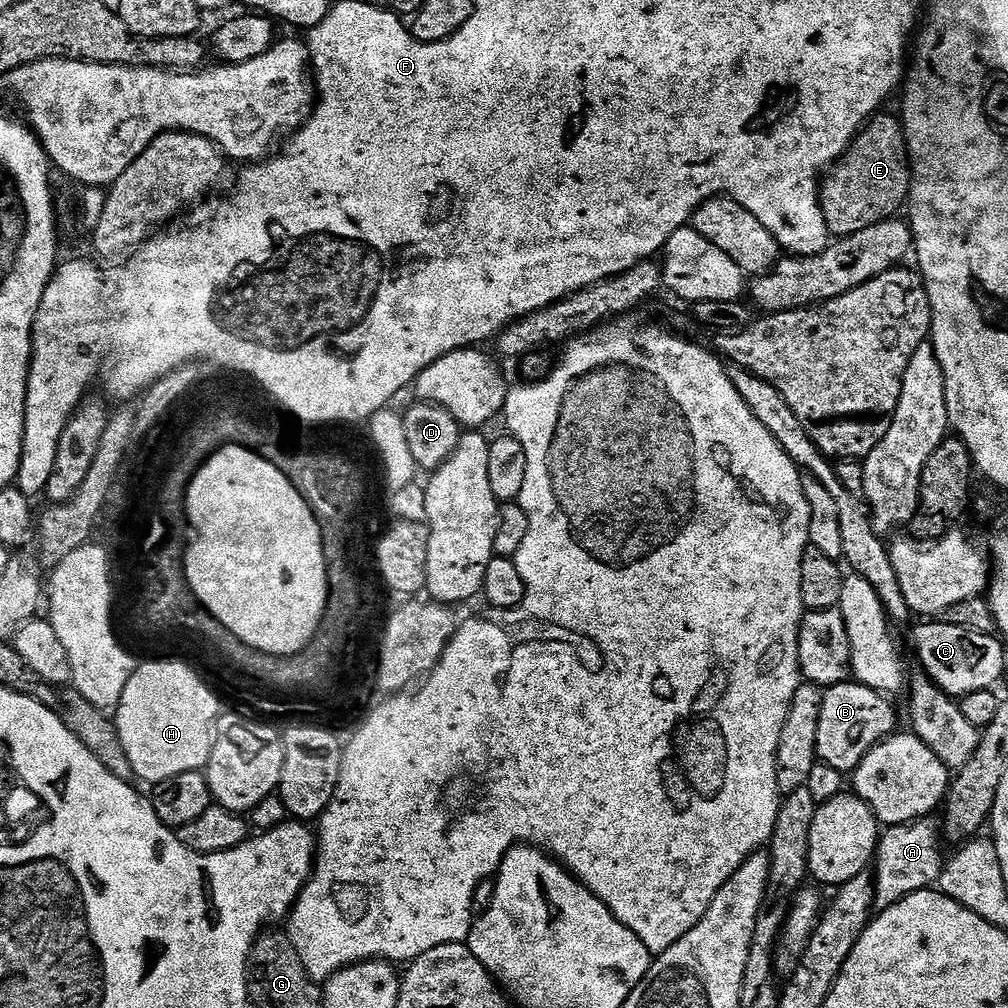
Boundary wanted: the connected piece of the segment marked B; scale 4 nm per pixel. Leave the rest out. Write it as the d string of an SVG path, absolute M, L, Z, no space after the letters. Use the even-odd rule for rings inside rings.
M859 682L835 684L832 688L823 689L822 714L818 714L818 742L816 743L816 759L826 766L834 766L834 770L845 774L856 771L856 767L866 758L866 754L876 744L881 744L897 731L896 712L887 695L875 692Z

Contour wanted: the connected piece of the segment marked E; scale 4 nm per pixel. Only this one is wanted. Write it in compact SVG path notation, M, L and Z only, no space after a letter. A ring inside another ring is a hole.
M877 114L860 129L842 162L837 163L820 180L820 216L826 218L826 226L833 237L853 236L858 230L866 230L883 220L891 220L896 212L908 203L908 191L912 188L912 169L908 158L908 143L904 137L904 126L899 115Z

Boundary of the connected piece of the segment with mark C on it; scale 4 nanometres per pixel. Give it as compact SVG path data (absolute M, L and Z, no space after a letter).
M920 622L916 628L916 652L920 655L921 664L919 667L937 687L952 698L995 685L995 680L1004 672L1004 648L999 642L1001 643L995 635L943 622Z

